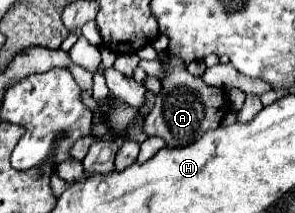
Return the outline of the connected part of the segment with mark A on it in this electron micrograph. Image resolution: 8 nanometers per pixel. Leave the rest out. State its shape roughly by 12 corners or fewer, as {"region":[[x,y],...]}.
{"region":[[159,54],[161,90],[145,130],[197,142],[229,112],[225,92]]}

